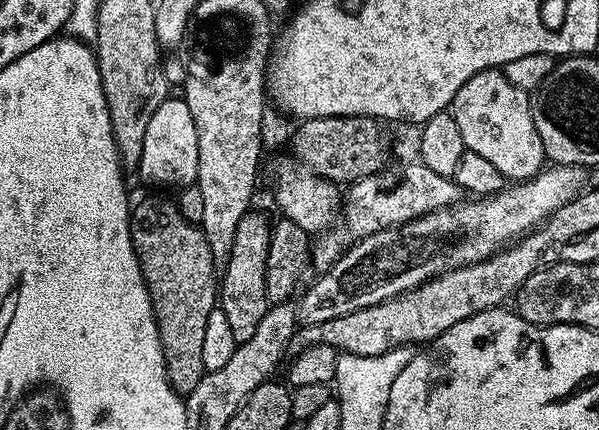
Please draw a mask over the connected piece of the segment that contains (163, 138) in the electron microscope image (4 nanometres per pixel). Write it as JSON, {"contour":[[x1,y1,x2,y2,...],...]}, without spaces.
{"contour":[[170,96,158,106,147,123,138,175,148,184,183,188,195,183,197,170,198,138,194,118,183,97]]}

